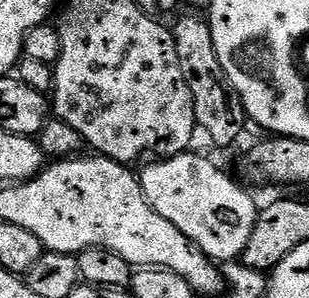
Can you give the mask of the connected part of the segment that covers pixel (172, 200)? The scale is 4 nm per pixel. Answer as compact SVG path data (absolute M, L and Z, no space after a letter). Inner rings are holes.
M188 152L172 158L148 161L143 174L138 175L143 186L143 199L160 216L169 220L169 224L176 226L190 240L191 245L198 246L208 258L219 264L236 261L242 255L245 244L249 244L249 236L253 236L257 205L255 206L254 200L225 171L218 170L209 159L195 153Z

